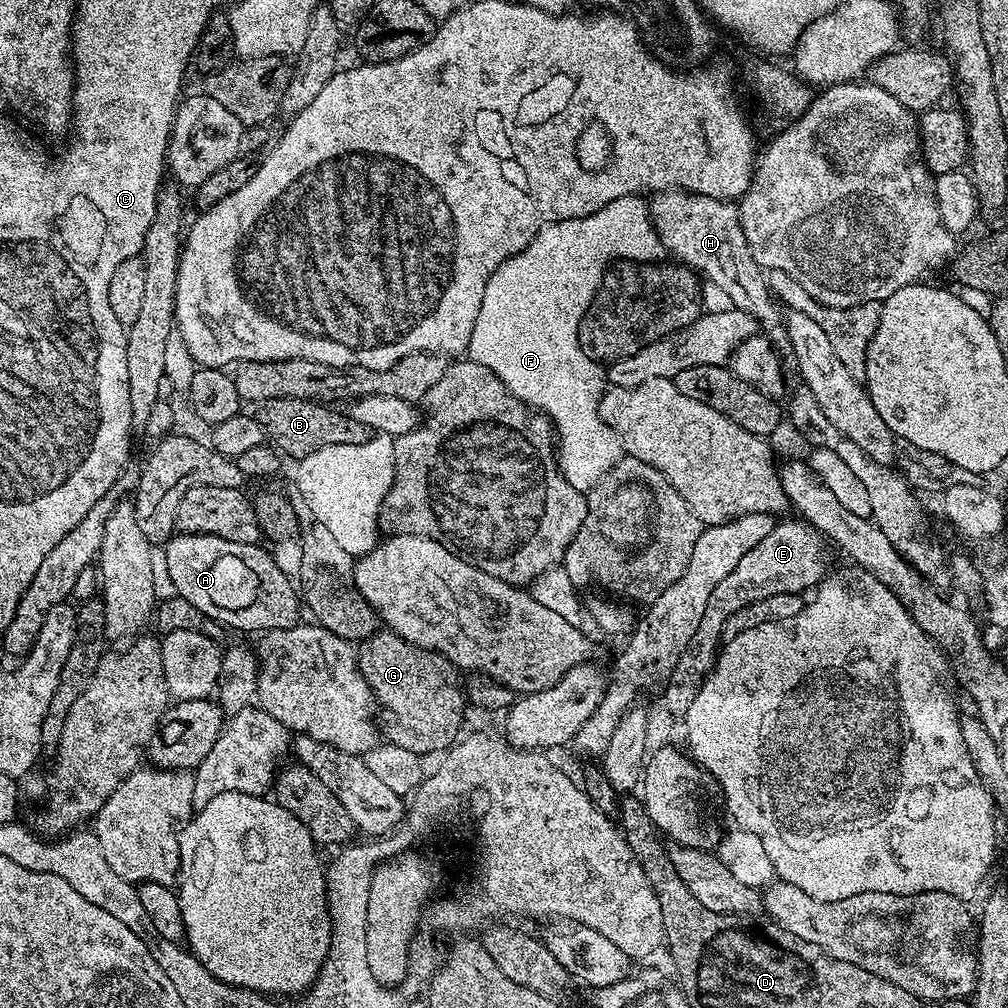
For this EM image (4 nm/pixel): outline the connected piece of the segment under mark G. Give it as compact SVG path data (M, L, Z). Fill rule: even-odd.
M377 630L374 635L359 641L356 661L362 678L366 678L378 705L378 728L387 743L413 751L424 758L427 757L427 752L440 754L457 742L461 735L460 727L464 724L466 692L462 687L462 680L460 684L461 673L441 652L430 652L417 644L411 644L397 632Z

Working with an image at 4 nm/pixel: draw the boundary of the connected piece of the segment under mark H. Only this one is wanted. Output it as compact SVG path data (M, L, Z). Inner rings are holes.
M683 190L657 192L650 200L650 215L665 253L672 255L673 252L676 255L673 257L685 268L691 268L705 281L708 279L712 288L722 290L730 298L732 307L748 312L759 322L775 318L777 305L768 291L765 273L750 254L735 203L693 196Z

